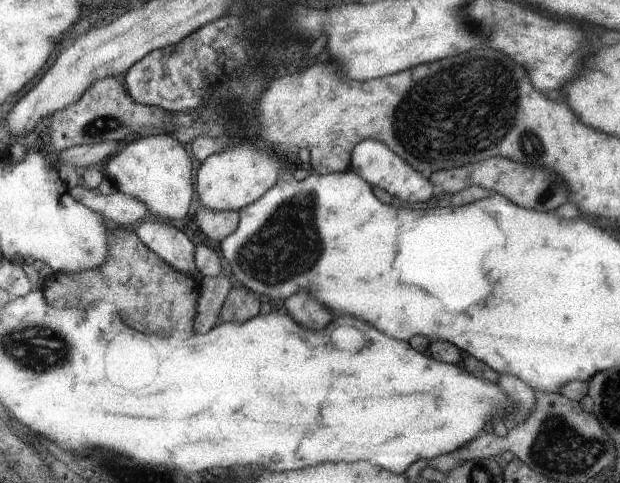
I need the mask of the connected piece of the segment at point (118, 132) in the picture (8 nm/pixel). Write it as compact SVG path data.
M99 78L79 102L67 106L65 110L59 110L48 121L50 140L52 149L47 153L55 156L61 155L61 152L74 146L83 146L84 144L99 144L99 142L120 142L123 138L135 130L139 134L147 134L147 128L163 128L173 126L189 126L191 118L189 111L177 111L176 113L165 114L165 110L157 106L135 104L131 98L127 98L127 93L121 82L107 82L107 78Z

